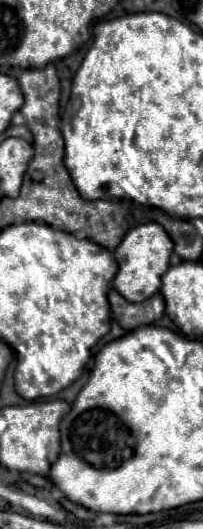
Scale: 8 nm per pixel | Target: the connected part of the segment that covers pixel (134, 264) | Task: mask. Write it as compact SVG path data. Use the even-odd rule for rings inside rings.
M141 223L141 225L131 227L125 233L125 237L121 239L121 243L117 245L117 249L113 251L113 257L119 263L119 271L113 279L113 287L125 299L131 299L131 301L149 299L161 287L159 279L161 279L163 271L167 271L167 267L169 267L171 253L173 253L173 243L159 223Z

